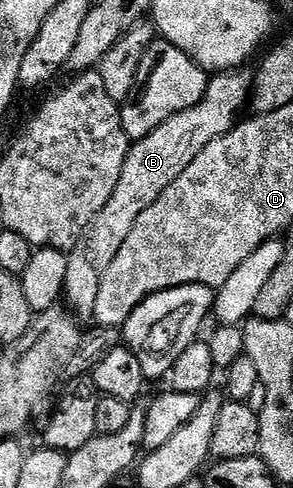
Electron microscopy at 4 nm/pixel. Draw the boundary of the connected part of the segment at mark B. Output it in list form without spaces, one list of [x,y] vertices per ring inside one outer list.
[[[226,71],[216,74],[206,84],[205,94],[194,105],[171,115],[148,135],[130,144],[111,197],[67,253],[63,297],[65,301],[69,300],[68,308],[78,318],[92,318],[101,276],[107,271],[111,259],[115,259],[119,247],[123,247],[123,239],[131,235],[135,219],[139,219],[139,215],[143,215],[143,211],[151,207],[155,199],[159,199],[161,192],[193,162],[195,155],[199,155],[207,143],[233,130],[242,116],[241,107],[244,103],[246,106],[250,95],[251,77],[248,72]]]

